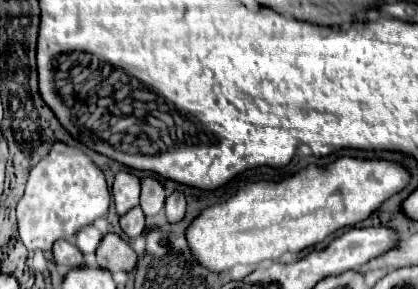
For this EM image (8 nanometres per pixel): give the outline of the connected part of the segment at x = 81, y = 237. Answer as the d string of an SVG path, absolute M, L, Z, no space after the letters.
M89 224L89 228L81 228L81 232L77 232L75 246L87 256L87 254L93 254L97 250L101 238L103 238L103 234L93 224Z

